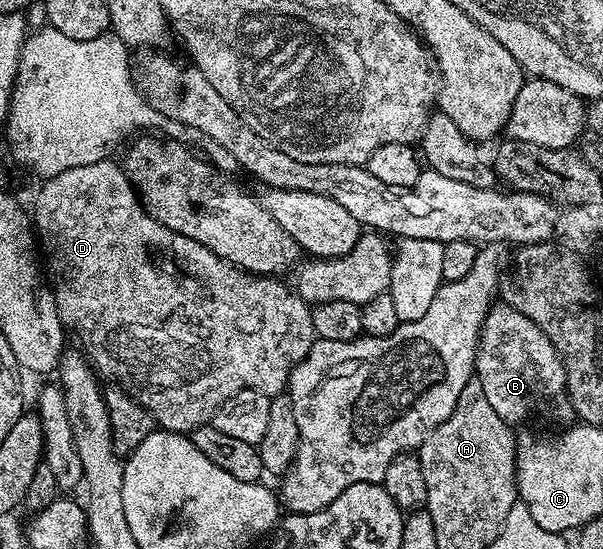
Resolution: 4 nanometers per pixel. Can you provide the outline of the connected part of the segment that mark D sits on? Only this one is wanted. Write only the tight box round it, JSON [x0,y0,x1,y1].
[33,158,317,433]

